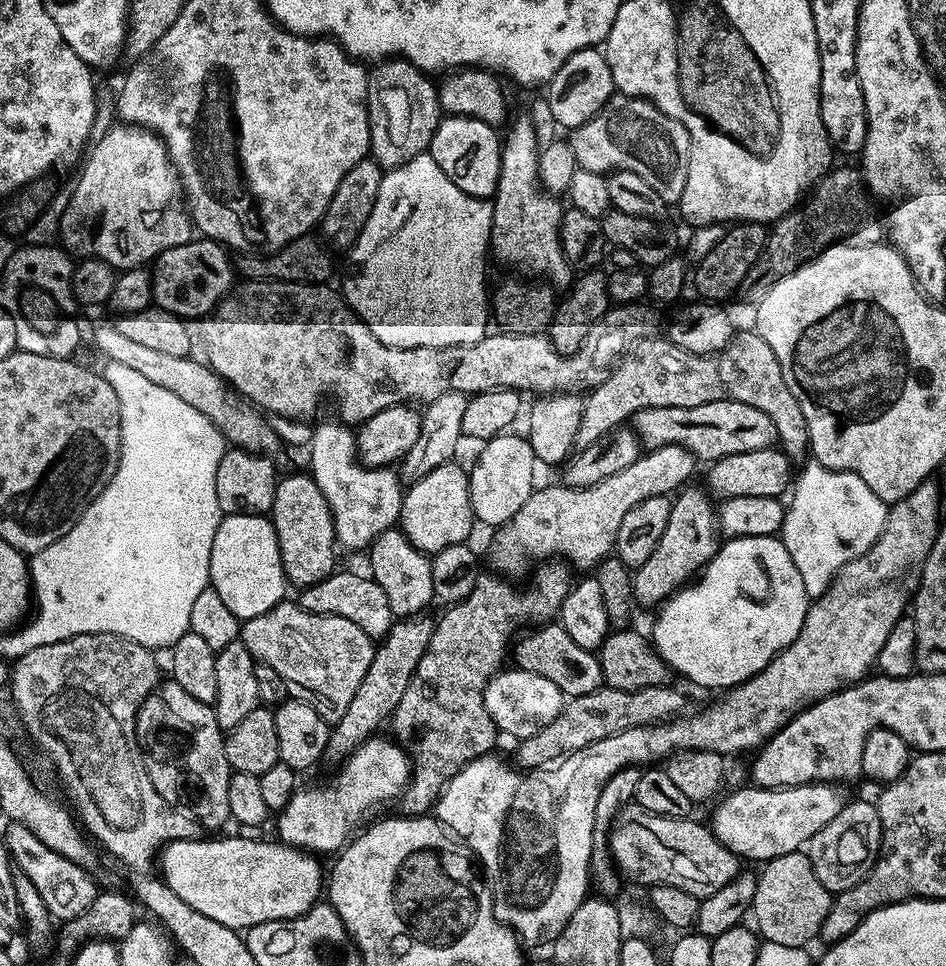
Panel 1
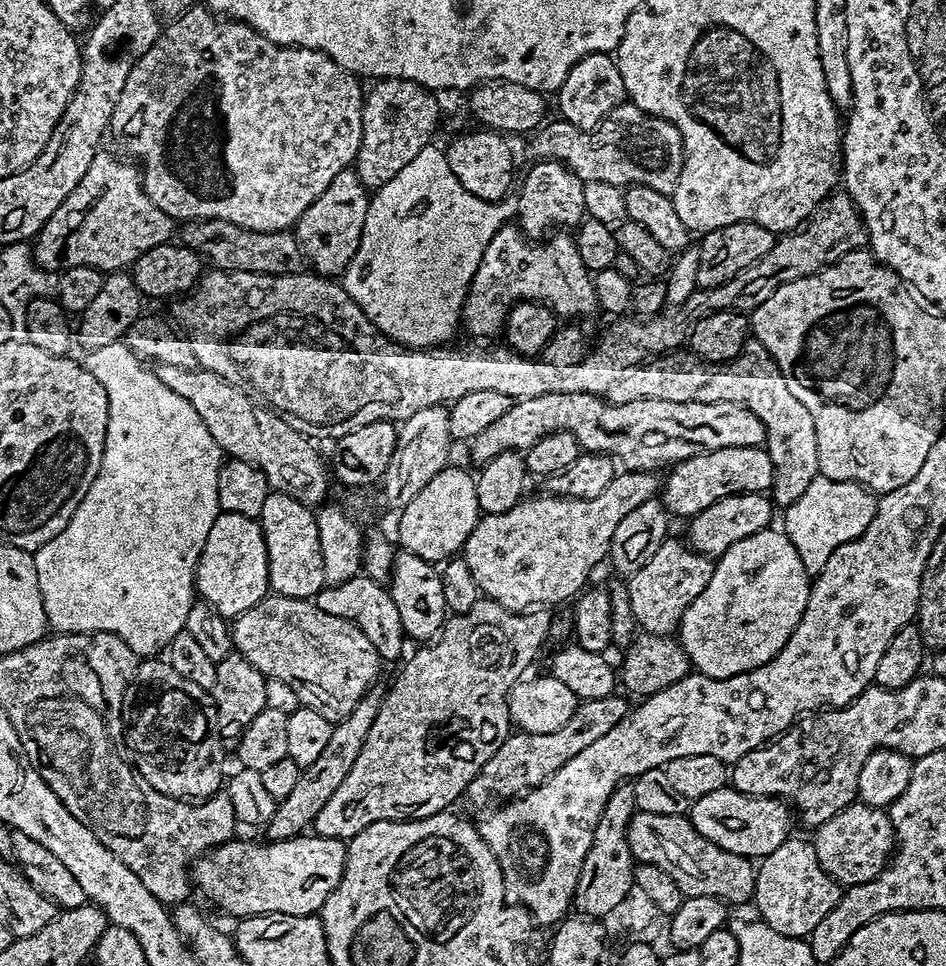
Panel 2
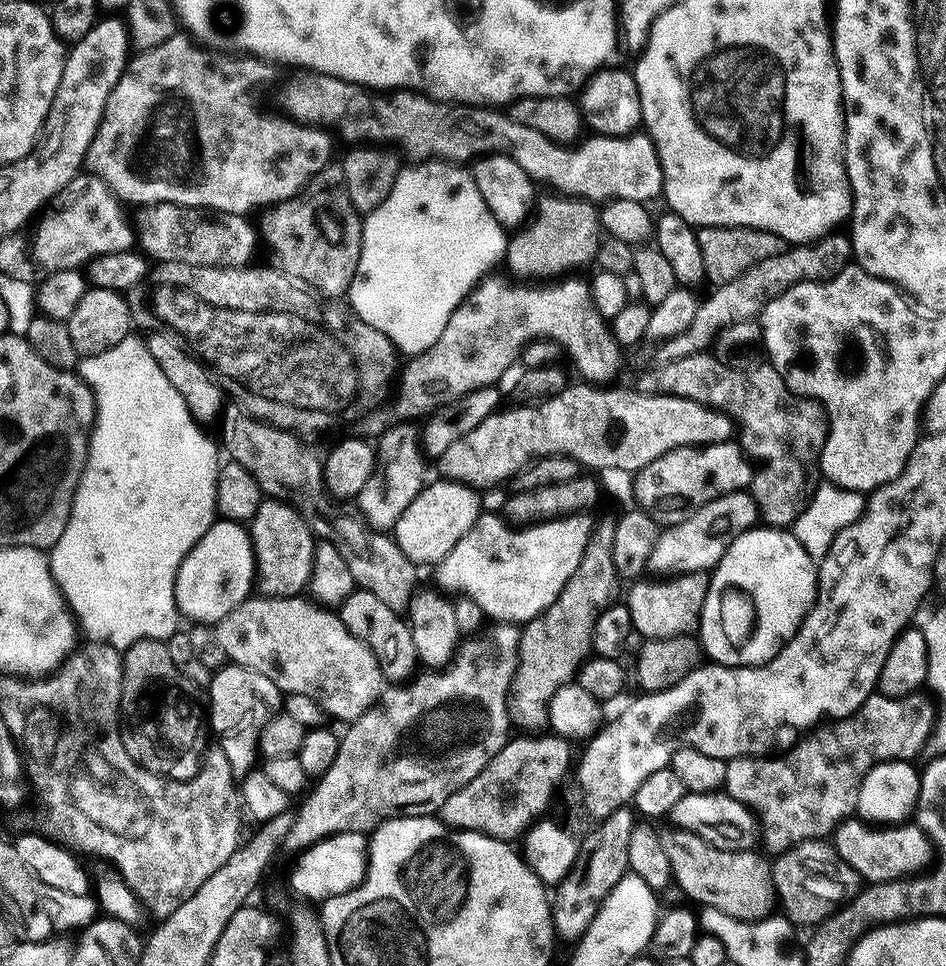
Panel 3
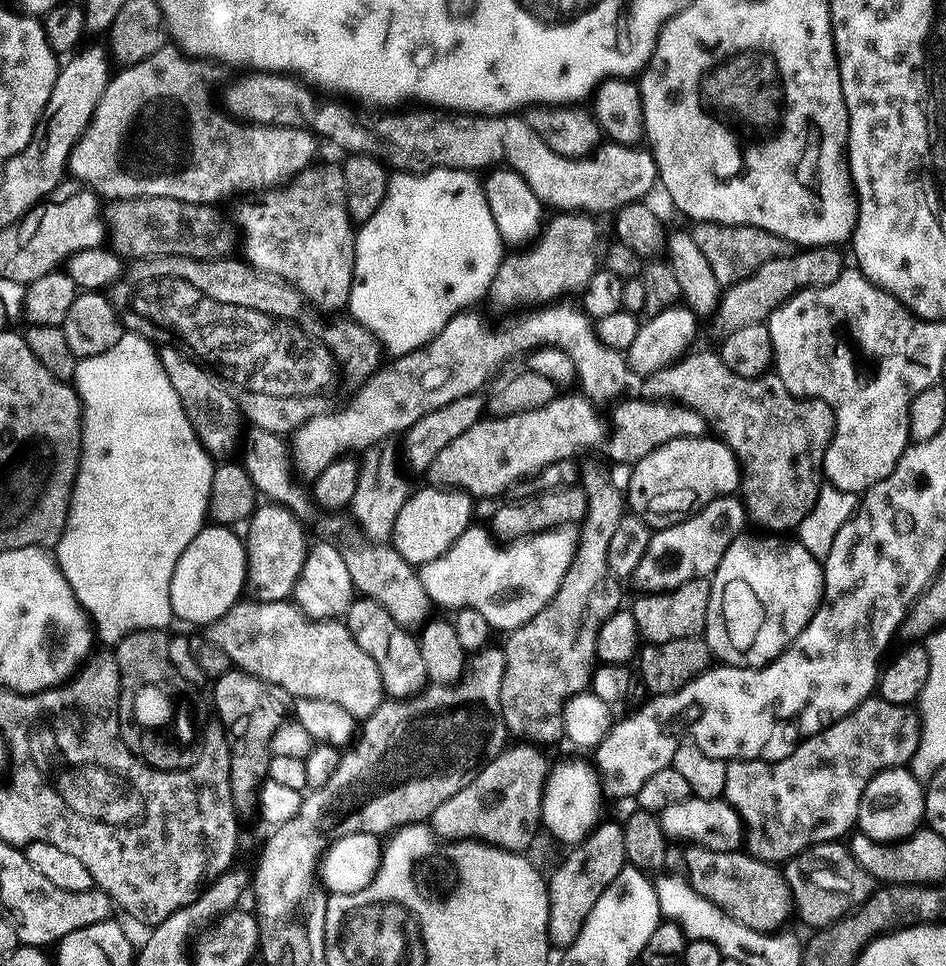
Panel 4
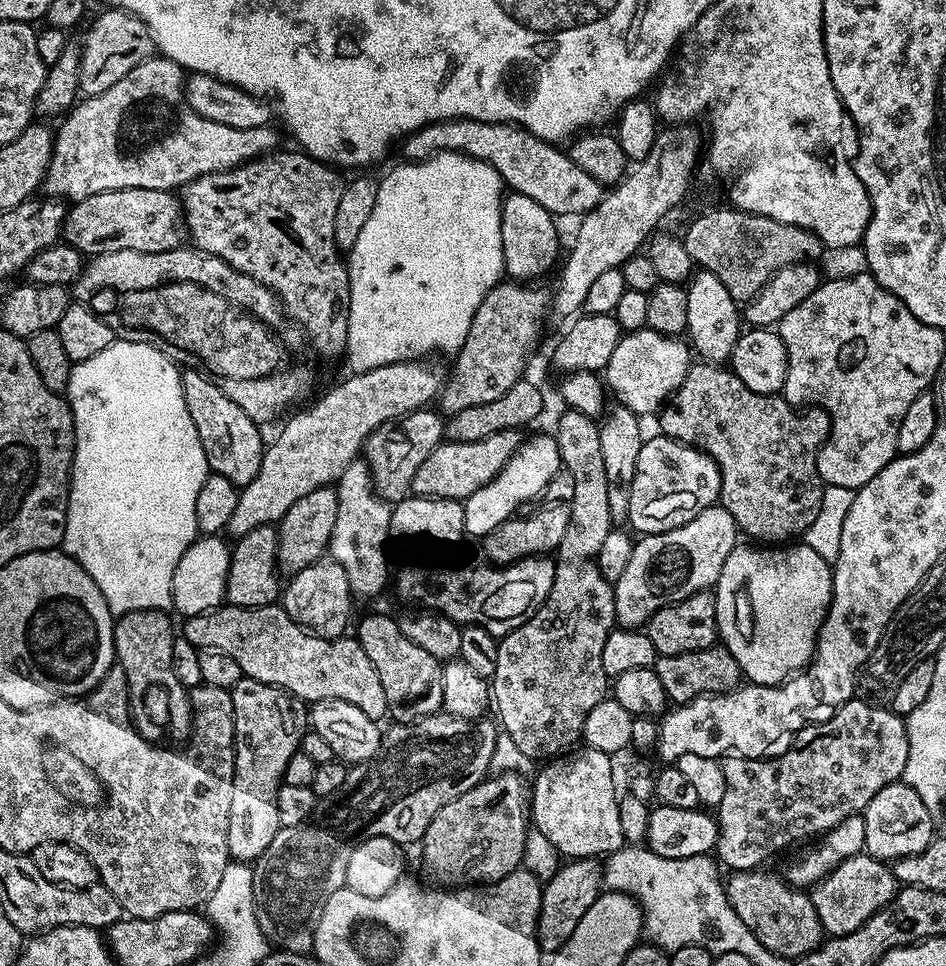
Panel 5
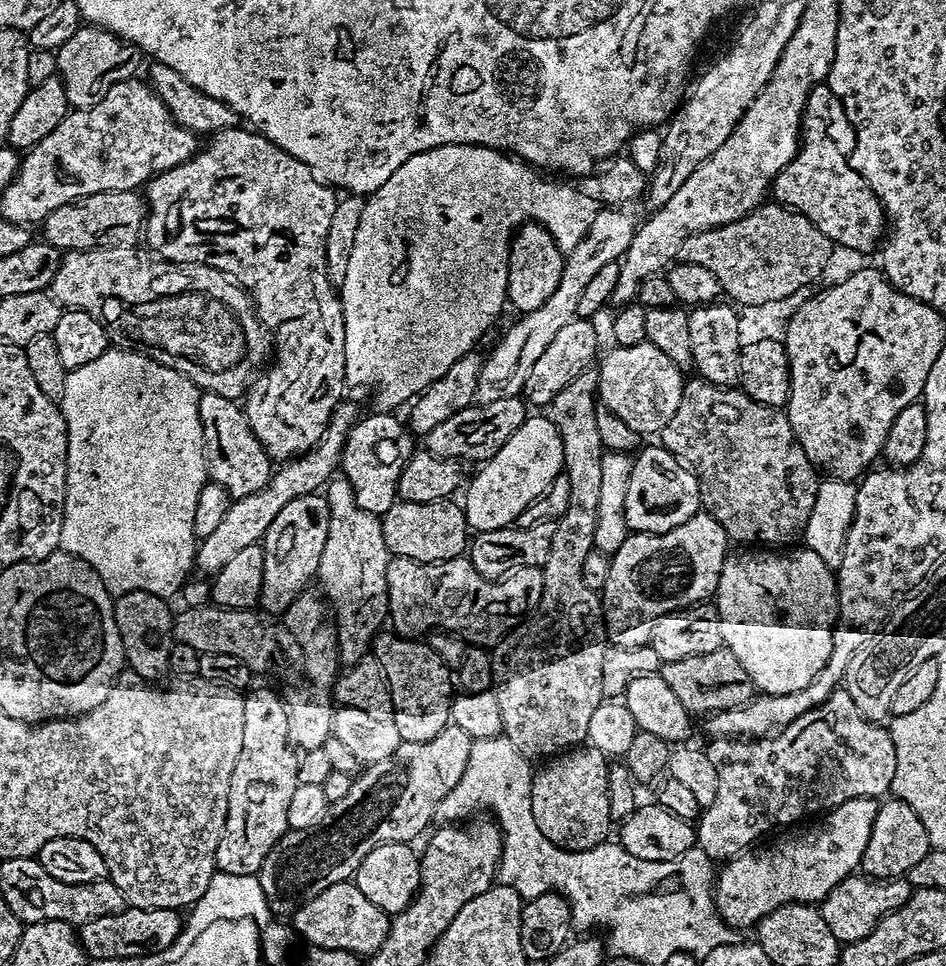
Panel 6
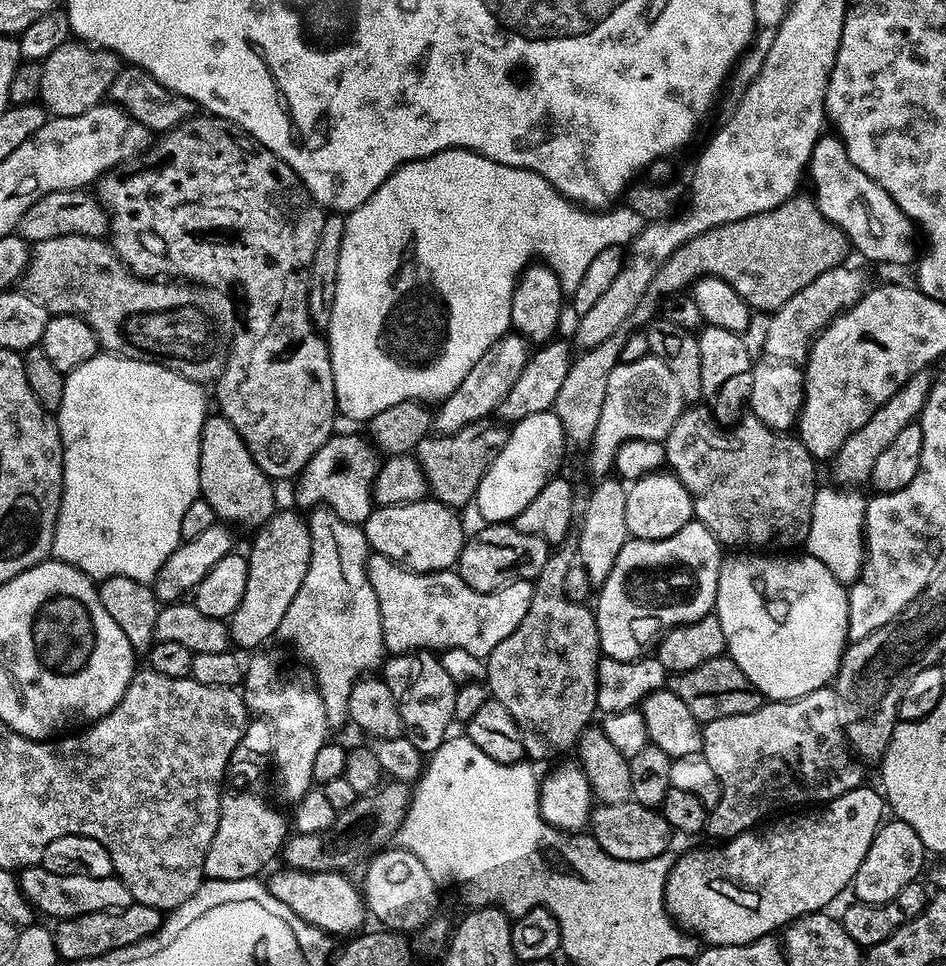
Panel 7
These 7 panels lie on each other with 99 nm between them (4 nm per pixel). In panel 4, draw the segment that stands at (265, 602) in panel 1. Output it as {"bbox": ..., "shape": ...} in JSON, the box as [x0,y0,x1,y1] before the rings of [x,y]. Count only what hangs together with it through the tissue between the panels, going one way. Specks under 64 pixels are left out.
{"bbox":[170,523,248,625],"shape":[[[209,523],[182,550],[170,578],[170,606],[177,621],[210,625],[241,599],[248,575],[248,553],[245,541],[232,532],[231,527]]]}

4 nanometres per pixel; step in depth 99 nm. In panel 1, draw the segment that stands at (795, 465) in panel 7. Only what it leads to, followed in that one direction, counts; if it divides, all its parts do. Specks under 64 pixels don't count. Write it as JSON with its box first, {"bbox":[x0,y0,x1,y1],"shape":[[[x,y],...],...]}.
{"bbox":[577,330,809,462],"shape":[[[755,330],[737,331],[732,341],[722,351],[715,352],[712,356],[699,356],[684,352],[667,338],[652,339],[641,340],[620,361],[610,374],[610,378],[606,378],[606,382],[602,382],[597,388],[587,393],[582,422],[578,426],[577,449],[598,442],[598,438],[602,438],[613,428],[631,421],[636,413],[644,408],[685,408],[686,406],[702,406],[706,402],[737,400],[762,410],[762,414],[766,414],[774,422],[779,447],[787,454],[789,460],[800,462],[809,455],[808,427],[806,418],[802,418],[802,406],[798,406],[794,394],[790,394],[790,386],[786,386],[786,378],[782,378],[782,366],[778,366],[778,358],[774,358],[774,350],[770,350],[766,338],[759,336]]]}

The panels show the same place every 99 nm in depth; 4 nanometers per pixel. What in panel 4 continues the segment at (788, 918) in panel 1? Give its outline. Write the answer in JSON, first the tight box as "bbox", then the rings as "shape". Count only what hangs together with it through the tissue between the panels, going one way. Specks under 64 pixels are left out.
{"bbox":[782,842,873,930],"shape":[[[840,842],[816,844],[783,865],[782,871],[792,891],[795,915],[812,930],[832,927],[844,916],[861,908],[873,894],[872,876],[842,845]]]}

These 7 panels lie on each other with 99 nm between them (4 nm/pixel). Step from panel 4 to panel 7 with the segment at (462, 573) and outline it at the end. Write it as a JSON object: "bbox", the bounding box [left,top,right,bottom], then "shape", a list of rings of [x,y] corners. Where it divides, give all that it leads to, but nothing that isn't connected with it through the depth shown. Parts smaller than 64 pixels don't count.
{"bbox":[366,552,533,658],"shape":[[[372,552],[366,561],[368,581],[374,586],[374,594],[378,598],[378,610],[382,614],[382,638],[384,647],[389,653],[419,652],[421,650],[443,650],[457,648],[467,650],[481,658],[487,658],[498,646],[518,630],[522,618],[526,618],[526,610],[530,610],[533,581],[515,580],[505,588],[481,590],[466,586],[459,571],[412,572],[401,564],[395,564],[389,556]]]}

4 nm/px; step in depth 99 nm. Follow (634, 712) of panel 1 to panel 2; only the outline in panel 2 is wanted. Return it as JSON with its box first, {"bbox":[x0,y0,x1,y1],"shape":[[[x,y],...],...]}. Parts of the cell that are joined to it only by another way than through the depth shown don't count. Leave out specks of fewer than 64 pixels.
{"bbox":[466,694,630,810],"shape":[[[613,694],[606,698],[585,700],[577,705],[576,713],[570,718],[570,722],[566,722],[566,726],[562,726],[562,730],[554,730],[550,734],[513,731],[502,742],[502,746],[498,746],[498,750],[494,750],[494,758],[490,758],[490,762],[486,762],[486,766],[482,766],[480,773],[470,781],[466,800],[469,800],[476,808],[492,810],[545,784],[563,764],[570,762],[570,758],[574,758],[574,754],[582,754],[582,750],[586,750],[586,746],[590,746],[590,742],[602,738],[602,734],[614,730],[614,726],[618,726],[618,722],[622,722],[622,718],[627,716],[630,711],[630,704],[627,704],[623,698],[625,699],[623,695]]]}

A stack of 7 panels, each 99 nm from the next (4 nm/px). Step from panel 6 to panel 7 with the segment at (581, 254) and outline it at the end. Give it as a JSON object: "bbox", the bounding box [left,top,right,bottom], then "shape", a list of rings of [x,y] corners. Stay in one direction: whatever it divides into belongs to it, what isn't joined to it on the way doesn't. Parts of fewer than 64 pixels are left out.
{"bbox":[434,334,530,433],"shape":[[[509,334],[498,338],[478,362],[462,378],[462,382],[444,400],[439,401],[434,412],[434,428],[437,433],[457,432],[468,424],[476,424],[478,421],[491,417],[499,409],[502,398],[510,392],[510,386],[518,382],[518,374],[526,366],[530,355],[529,341],[519,334]]]}

